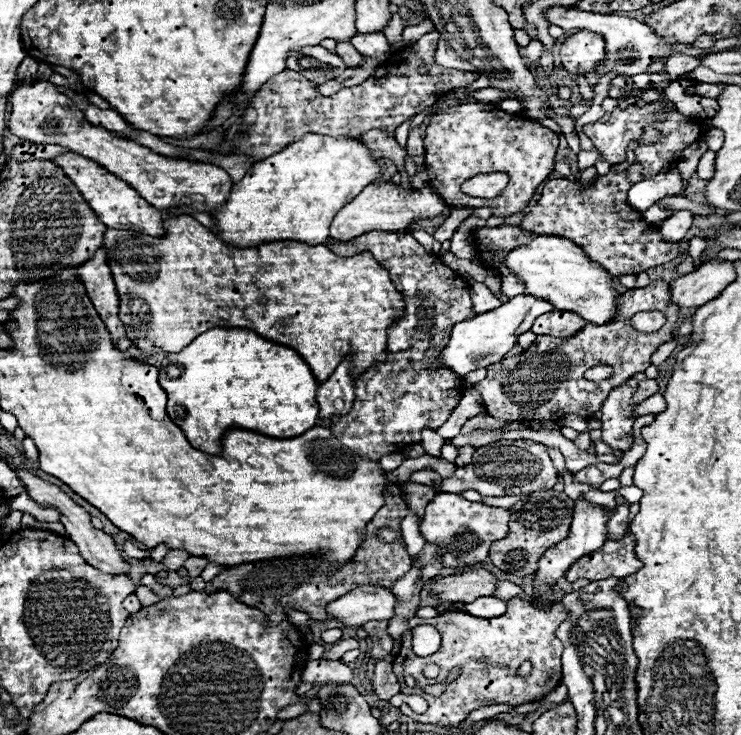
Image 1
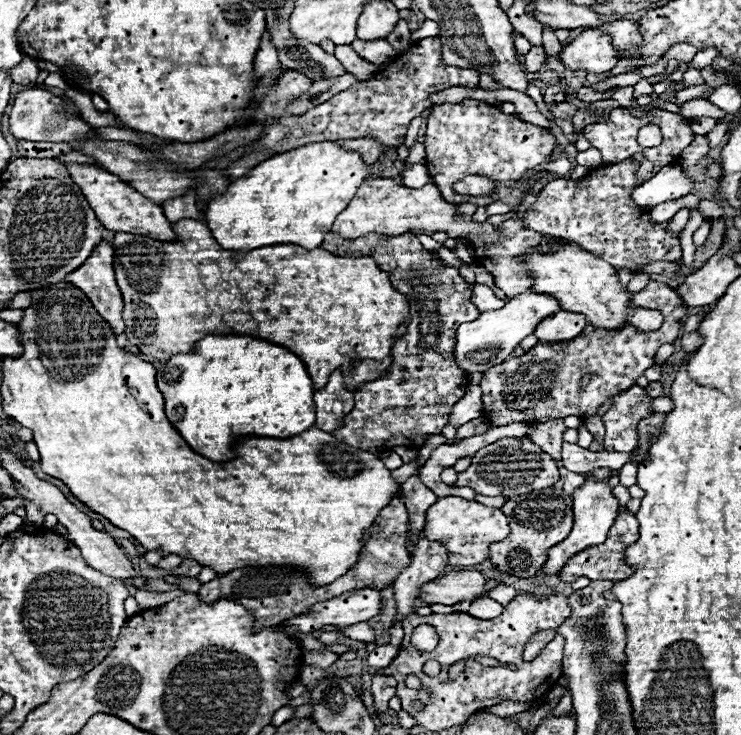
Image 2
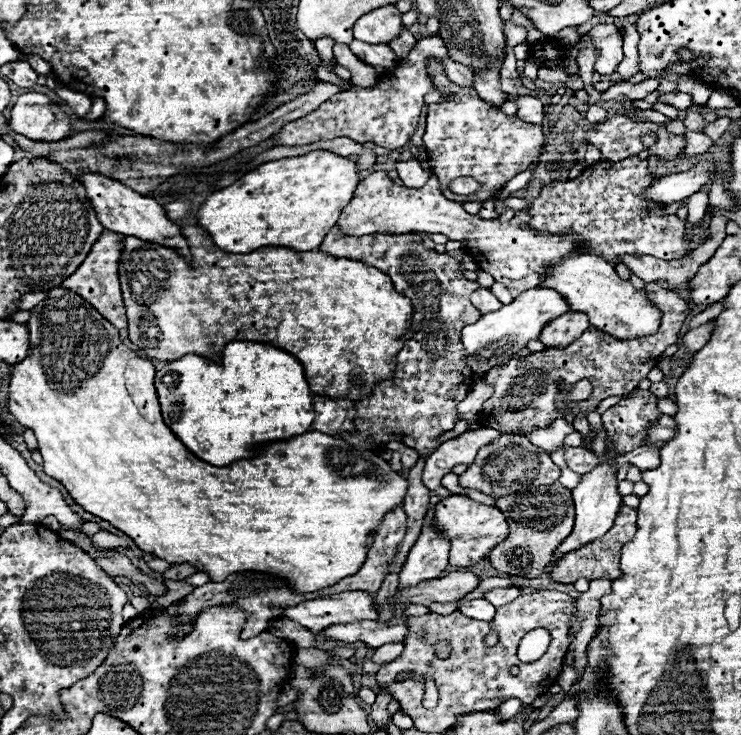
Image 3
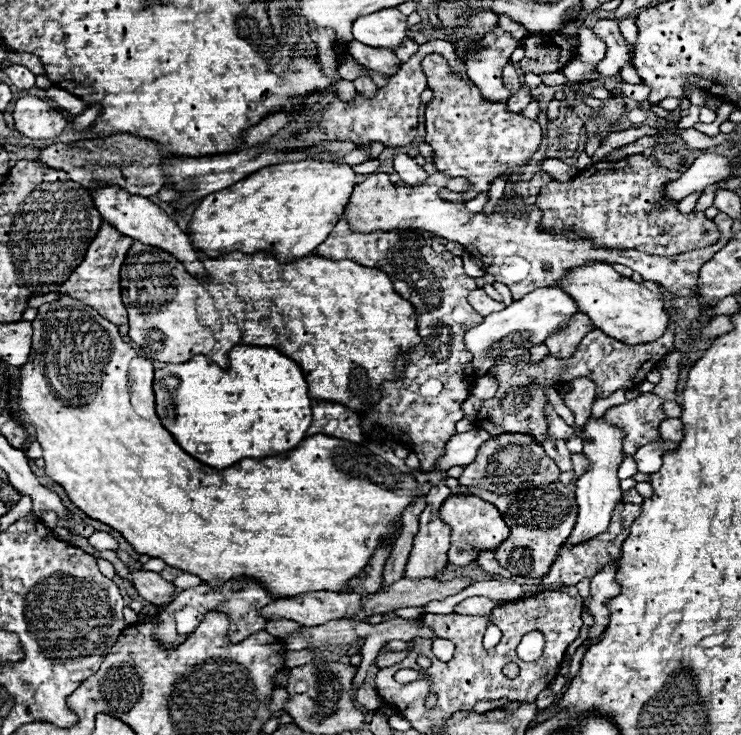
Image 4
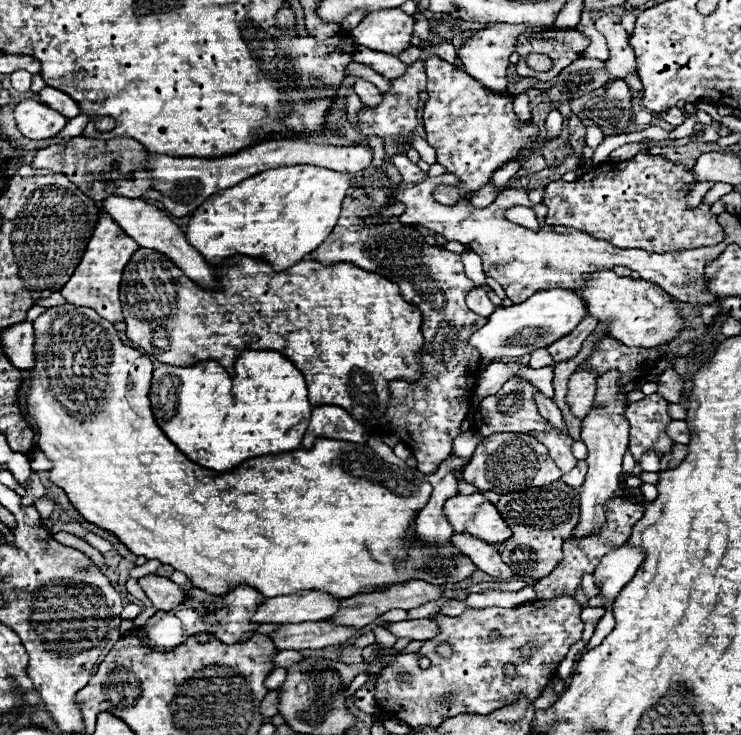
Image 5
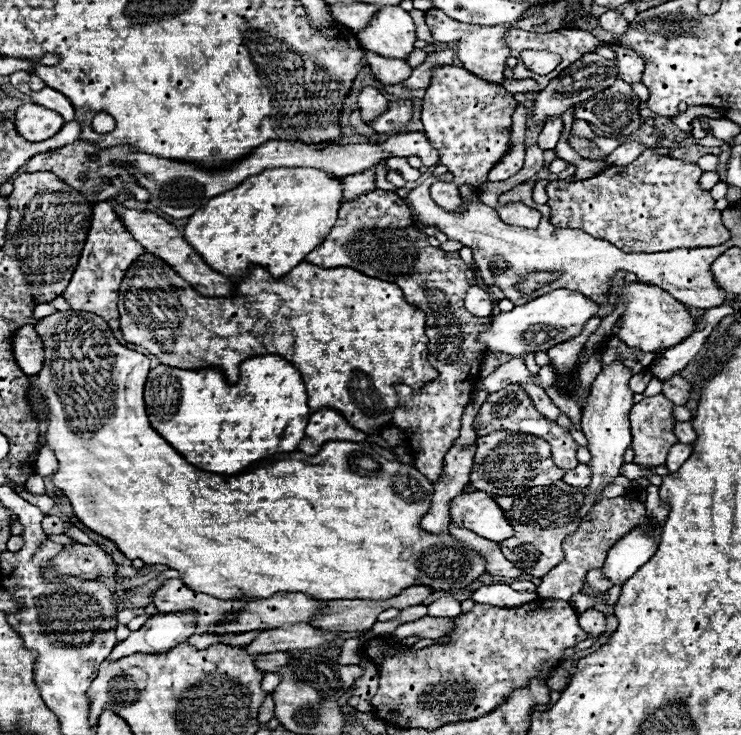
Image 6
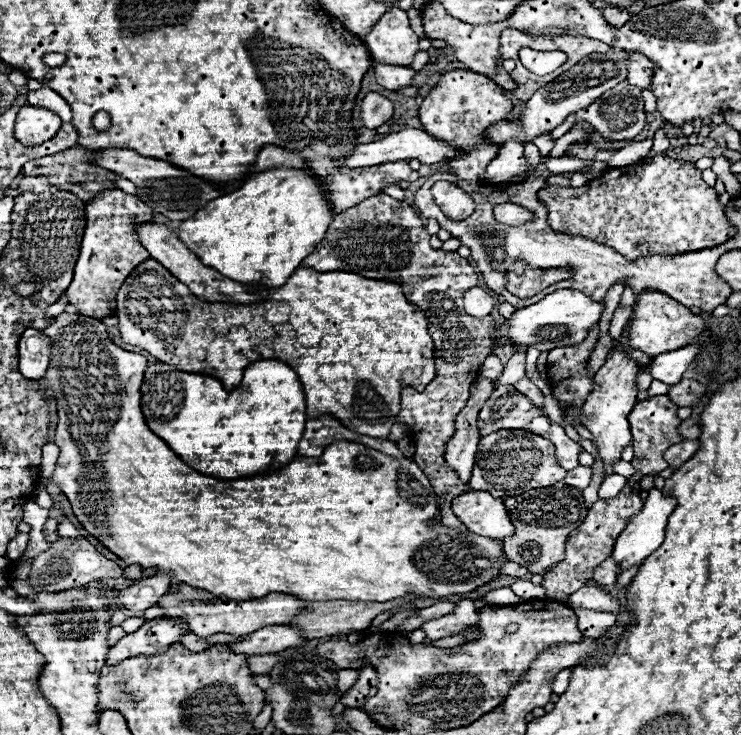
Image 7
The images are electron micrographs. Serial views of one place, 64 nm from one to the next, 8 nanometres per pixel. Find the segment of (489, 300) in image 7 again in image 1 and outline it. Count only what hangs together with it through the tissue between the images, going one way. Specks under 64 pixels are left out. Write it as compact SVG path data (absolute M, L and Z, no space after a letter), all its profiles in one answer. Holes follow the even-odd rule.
M474 282L470 286L470 296L472 296L472 304L474 304L476 314L490 312L490 310L494 310L494 308L498 308L502 304L482 282Z

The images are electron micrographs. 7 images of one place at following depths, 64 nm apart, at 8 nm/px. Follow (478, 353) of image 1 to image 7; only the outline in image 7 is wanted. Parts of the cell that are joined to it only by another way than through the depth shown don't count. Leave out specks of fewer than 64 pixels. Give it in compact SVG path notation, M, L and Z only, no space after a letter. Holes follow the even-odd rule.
M556 290L548 296L544 296L540 302L520 308L508 318L500 330L502 336L498 340L500 346L508 344L516 350L528 350L530 346L538 348L540 352L548 352L558 346L570 346L576 342L582 342L588 334L588 330L600 320L604 310L602 302L594 302L590 296L578 292L578 290Z

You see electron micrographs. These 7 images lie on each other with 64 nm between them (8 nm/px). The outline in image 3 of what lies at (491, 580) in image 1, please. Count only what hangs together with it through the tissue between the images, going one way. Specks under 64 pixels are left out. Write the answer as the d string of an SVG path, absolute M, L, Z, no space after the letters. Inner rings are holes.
M450 572L444 578L424 580L414 588L406 588L402 592L398 590L396 604L424 604L424 606L430 606L432 602L448 604L476 590L478 584L480 584L480 578L472 572Z

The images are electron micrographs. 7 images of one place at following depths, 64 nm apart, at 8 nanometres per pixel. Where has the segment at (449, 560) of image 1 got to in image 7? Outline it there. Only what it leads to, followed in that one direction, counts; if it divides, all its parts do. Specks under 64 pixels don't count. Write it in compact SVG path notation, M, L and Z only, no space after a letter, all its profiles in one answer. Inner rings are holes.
M466 492L456 496L452 500L452 512L474 534L496 540L504 540L514 534L514 526L510 524L502 500L488 492Z

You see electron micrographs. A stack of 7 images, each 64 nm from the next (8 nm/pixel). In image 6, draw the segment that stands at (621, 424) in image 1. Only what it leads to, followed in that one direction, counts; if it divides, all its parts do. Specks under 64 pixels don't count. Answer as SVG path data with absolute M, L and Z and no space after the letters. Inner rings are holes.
M656 394L652 398L644 398L642 402L634 404L630 410L630 426L632 434L632 450L634 450L634 464L640 464L644 468L660 466L666 462L668 450L678 442L672 434L672 428L676 424L676 418L672 416L672 402L666 400L662 394Z

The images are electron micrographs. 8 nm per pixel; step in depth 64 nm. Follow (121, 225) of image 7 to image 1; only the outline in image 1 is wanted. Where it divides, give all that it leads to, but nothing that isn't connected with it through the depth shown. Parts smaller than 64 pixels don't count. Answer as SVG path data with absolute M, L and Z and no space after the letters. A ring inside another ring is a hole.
M102 248L96 250L96 254L78 268L78 276L82 276L88 296L92 300L94 308L98 310L102 322L106 324L106 328L112 336L112 342L118 344L118 340L124 336L124 326L118 320L116 286L112 282L110 268L106 264L106 254L102 252Z

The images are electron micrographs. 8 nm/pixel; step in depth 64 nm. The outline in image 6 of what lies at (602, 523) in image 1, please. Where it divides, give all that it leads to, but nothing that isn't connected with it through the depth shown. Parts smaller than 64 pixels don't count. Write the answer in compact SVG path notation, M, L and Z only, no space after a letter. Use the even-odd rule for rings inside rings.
M614 362L606 368L602 368L602 372L592 382L592 390L590 390L588 402L582 412L582 422L580 422L582 432L588 438L588 450L592 454L592 458L588 462L588 466L592 470L592 482L584 492L584 502L596 504L598 500L602 500L604 488L610 486L616 476L620 476L620 466L624 464L622 456L624 456L626 448L630 448L630 442L632 442L628 412L634 404L634 400L632 400L634 392L628 388L630 376L632 376L630 370L626 370L622 364Z

